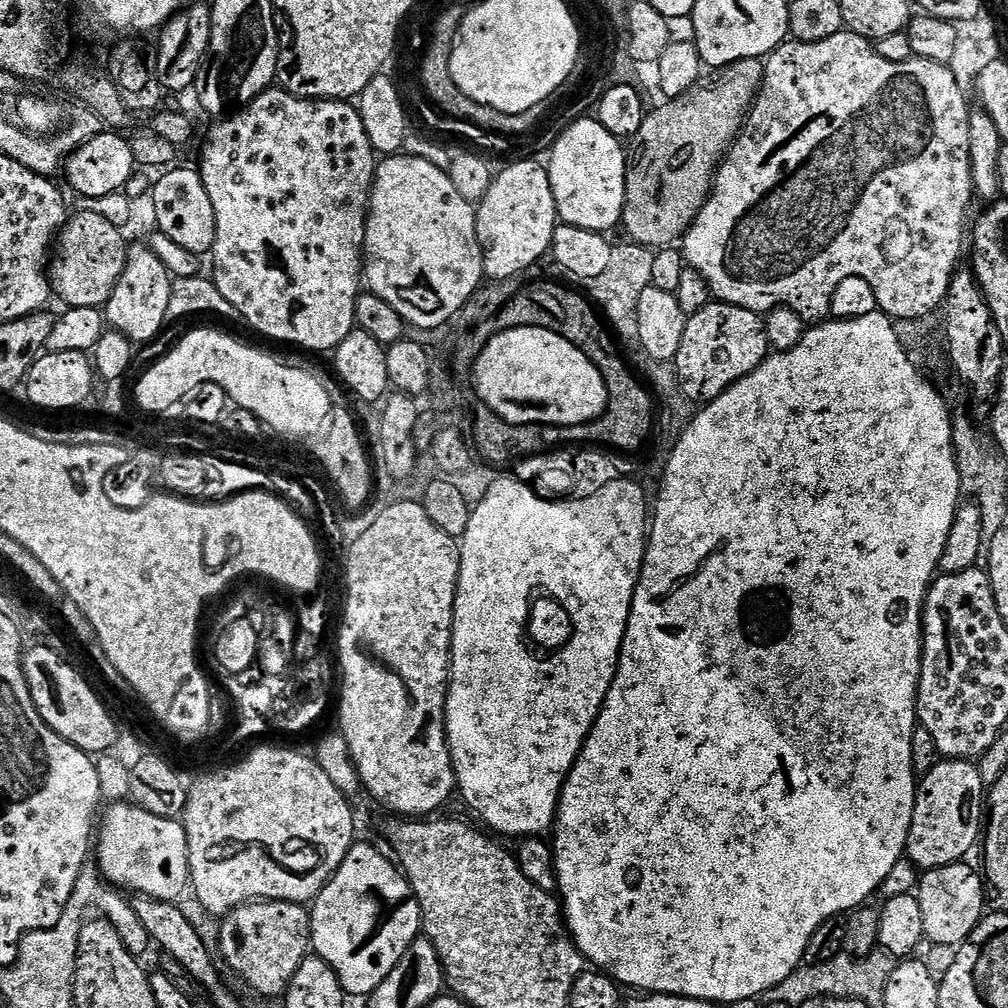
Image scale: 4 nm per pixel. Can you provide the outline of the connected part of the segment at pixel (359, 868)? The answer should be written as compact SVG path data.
M353 843L346 858L310 904L311 951L328 963L349 997L371 997L372 991L394 970L402 954L422 932L420 907L410 898L412 885L385 856L368 844Z

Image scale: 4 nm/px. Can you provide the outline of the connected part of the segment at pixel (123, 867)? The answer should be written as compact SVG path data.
M116 802L109 808L112 809L100 824L100 841L96 844L100 868L109 880L107 883L121 889L133 888L144 898L175 901L190 880L188 844L184 840L183 827L175 819L156 817L147 808L132 802Z

